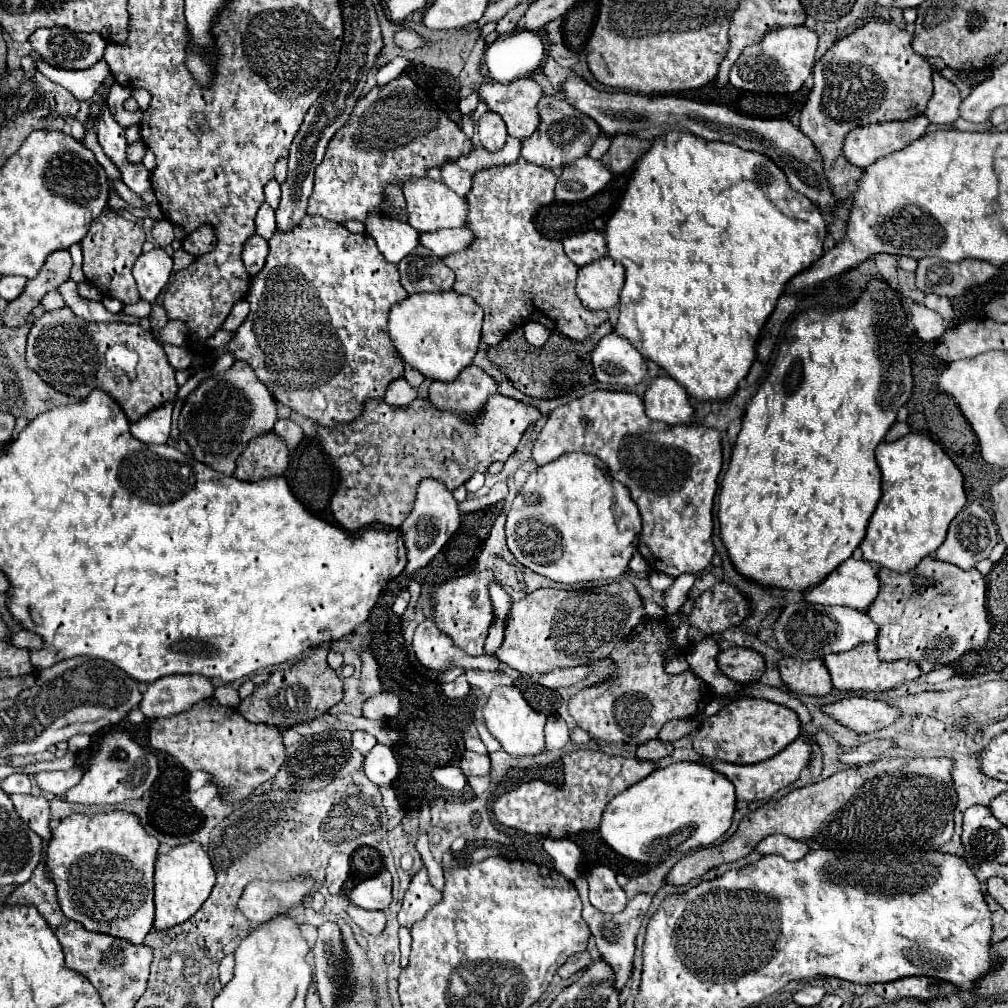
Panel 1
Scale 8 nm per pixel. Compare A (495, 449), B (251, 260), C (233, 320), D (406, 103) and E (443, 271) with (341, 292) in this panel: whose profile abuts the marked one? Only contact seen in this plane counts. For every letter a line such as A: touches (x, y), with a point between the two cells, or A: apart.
A: touches (352, 419)
B: touches (265, 260)
C: touches (247, 314)
D: touches (325, 218)
E: touches (400, 280)

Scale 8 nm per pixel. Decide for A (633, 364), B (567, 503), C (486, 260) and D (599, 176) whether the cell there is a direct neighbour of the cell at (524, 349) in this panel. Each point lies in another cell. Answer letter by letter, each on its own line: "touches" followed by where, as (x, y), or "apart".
A: touches (590, 355)
B: apart
C: touches (576, 339)
D: apart

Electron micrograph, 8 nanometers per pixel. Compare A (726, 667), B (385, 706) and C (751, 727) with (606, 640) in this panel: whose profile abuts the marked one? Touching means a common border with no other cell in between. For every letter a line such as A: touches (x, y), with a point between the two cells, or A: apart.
A: apart
B: apart
C: apart

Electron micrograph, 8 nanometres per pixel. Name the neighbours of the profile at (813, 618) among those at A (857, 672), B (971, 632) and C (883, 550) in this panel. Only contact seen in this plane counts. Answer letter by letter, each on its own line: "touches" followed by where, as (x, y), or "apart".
A: touches (849, 650)
B: touches (875, 623)
C: apart

